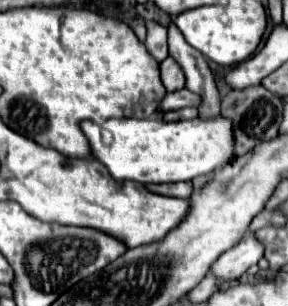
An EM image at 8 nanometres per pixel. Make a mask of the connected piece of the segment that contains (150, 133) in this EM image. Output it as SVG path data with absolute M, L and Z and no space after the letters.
M224 116L214 118L214 122L202 122L202 118L178 122L164 122L160 118L110 118L104 124L92 120L80 124L88 138L92 158L102 162L118 184L126 180L140 184L188 182L220 168L232 158L234 138L230 134L230 120Z

